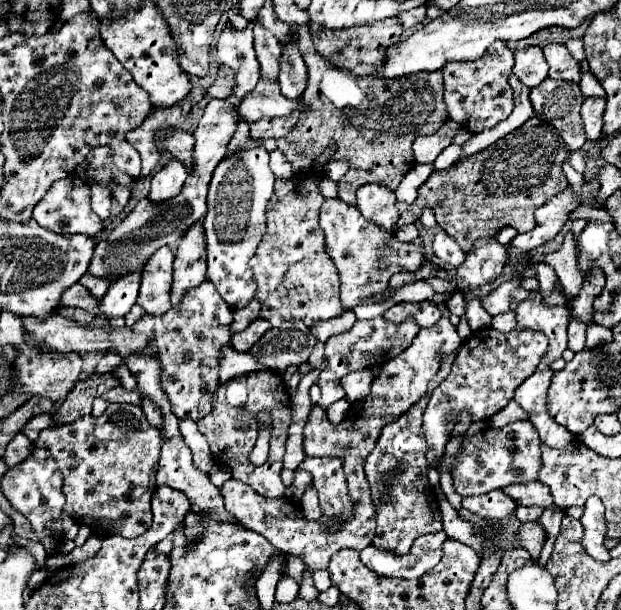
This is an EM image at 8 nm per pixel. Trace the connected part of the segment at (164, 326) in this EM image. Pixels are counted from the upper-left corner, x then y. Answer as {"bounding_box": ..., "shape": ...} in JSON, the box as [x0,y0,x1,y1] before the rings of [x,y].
{"bounding_box":[24,280,232,420],"shape":[[[204,280],[200,286],[192,288],[186,292],[186,296],[180,300],[180,304],[176,304],[168,314],[164,316],[142,316],[140,320],[136,320],[134,326],[124,326],[124,328],[88,328],[88,326],[82,326],[74,320],[68,320],[68,318],[62,318],[62,316],[50,316],[48,320],[36,320],[32,316],[24,318],[24,328],[28,332],[28,342],[44,342],[48,344],[54,352],[78,352],[78,354],[84,354],[84,352],[96,352],[96,350],[102,350],[102,352],[116,352],[118,356],[130,356],[130,352],[154,352],[158,350],[158,356],[162,358],[160,364],[162,364],[162,388],[166,392],[166,396],[170,398],[170,406],[172,406],[172,412],[176,418],[184,420],[184,418],[190,418],[190,420],[200,420],[204,414],[208,414],[212,410],[212,394],[216,392],[216,388],[220,386],[218,382],[218,366],[220,366],[220,358],[222,358],[222,348],[230,344],[230,338],[232,338],[232,330],[230,330],[230,324],[232,324],[232,308],[228,308],[228,304],[224,304],[224,300],[220,300],[220,294],[216,292],[214,284],[210,280]]]}

